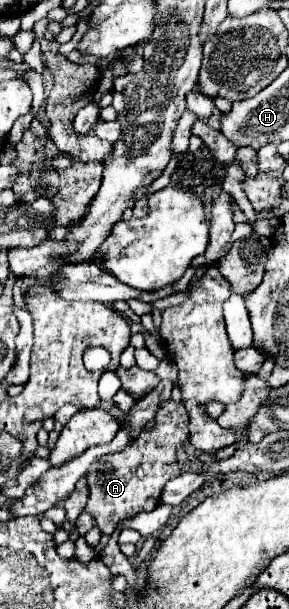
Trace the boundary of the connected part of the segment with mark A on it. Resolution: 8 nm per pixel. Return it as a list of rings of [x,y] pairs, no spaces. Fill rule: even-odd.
[[[164,401],[156,413],[156,427],[150,433],[140,433],[124,451],[102,455],[88,469],[88,489],[90,497],[86,511],[94,517],[96,525],[104,535],[112,535],[120,521],[130,519],[142,511],[152,511],[162,497],[164,485],[182,473],[176,461],[176,449],[188,441],[188,411],[184,403]],[[140,467],[140,469],[138,469]]]

